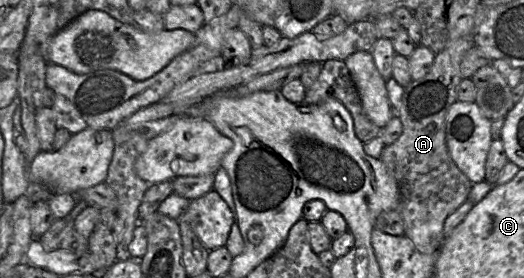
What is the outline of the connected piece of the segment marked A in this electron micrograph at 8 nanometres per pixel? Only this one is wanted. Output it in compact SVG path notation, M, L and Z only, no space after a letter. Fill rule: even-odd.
M474 34L455 41L436 55L430 71L421 79L405 87L398 116L403 125L402 135L393 144L386 146L380 160L394 177L400 194L398 212L404 219L405 235L423 254L438 252L444 242L444 223L468 199L473 183L458 168L451 158L446 143L446 117L449 108L458 100L458 89L463 77L460 64L468 50L475 46Z

